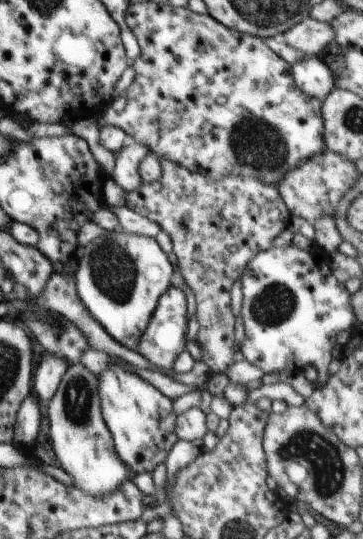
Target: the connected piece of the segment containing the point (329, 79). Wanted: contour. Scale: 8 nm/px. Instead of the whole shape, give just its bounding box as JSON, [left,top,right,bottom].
[292,55,336,103]

